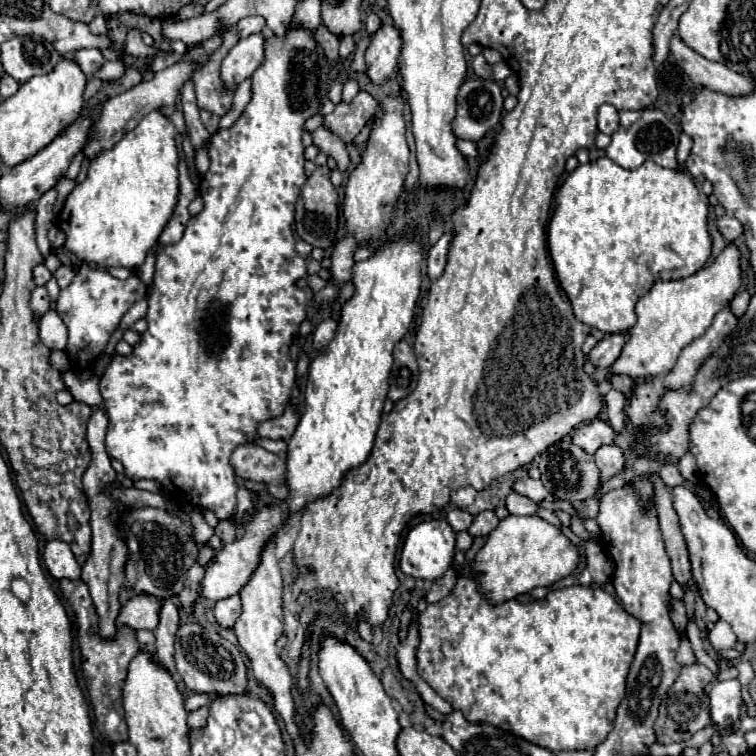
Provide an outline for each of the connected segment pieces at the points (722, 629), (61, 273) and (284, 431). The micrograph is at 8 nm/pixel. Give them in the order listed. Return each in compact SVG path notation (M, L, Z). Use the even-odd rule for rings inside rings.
M717 621L713 625L713 629L709 631L709 641L711 641L711 645L713 645L715 651L719 651L719 649L731 649L737 643L737 639L733 637L731 625L725 623L725 621Z
M61 265L55 273L53 273L53 277L57 279L57 283L59 283L59 287L63 289L63 287L67 287L69 283L71 283L71 279L75 277L75 267L67 267L67 265Z
M289 404L286 406L281 417L275 419L267 419L259 425L259 435L261 437L269 437L269 439L283 439L289 441L289 437L293 435L293 429L297 427L299 421L299 410L297 406Z

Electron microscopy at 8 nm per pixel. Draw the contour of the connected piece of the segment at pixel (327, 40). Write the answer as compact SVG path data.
M321 25L315 35L317 35L317 41L319 41L321 49L325 51L327 59L329 59L329 61L335 61L335 59L339 57L339 37L335 37L333 33L329 33L329 31L325 29L325 25Z

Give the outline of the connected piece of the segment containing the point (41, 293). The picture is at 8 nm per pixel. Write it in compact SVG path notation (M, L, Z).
M35 287L33 293L31 293L31 301L29 301L29 307L31 307L31 313L35 315L35 319L41 319L47 311L49 311L49 293L45 287Z

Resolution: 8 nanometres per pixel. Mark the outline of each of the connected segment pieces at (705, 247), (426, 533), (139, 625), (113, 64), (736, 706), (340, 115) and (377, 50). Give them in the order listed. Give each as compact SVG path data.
M607 157L579 165L557 191L557 207L549 221L547 245L557 279L567 293L575 317L605 333L625 333L635 323L635 303L659 279L679 280L699 271L711 255L707 233L707 205L701 201L693 177L683 169L665 169L645 161L639 169L623 169Z
M431 519L431 521L421 521L415 527L409 529L403 549L401 549L401 559L399 559L399 569L415 579L439 579L451 565L455 553L455 533L451 525L445 519Z
M137 595L123 605L115 623L117 625L129 625L133 629L153 631L159 623L159 611L161 611L161 599L159 597Z
M105 61L101 69L95 73L95 77L99 77L101 81L111 81L111 79L119 79L125 71L127 67L123 65L123 61Z
M729 679L729 681L719 681L713 685L711 693L711 719L717 727L721 727L723 731L729 731L741 715L741 685L737 679Z
M359 91L357 97L353 99L353 103L347 105L341 101L331 115L325 115L323 125L327 129L339 133L345 143L351 143L359 135L359 131L363 129L367 119L371 119L377 113L377 105L379 103L369 93Z
M385 23L371 35L365 61L367 61L367 75L373 83L381 85L385 79L389 79L395 73L401 49L403 49L403 39L401 39L401 29L397 25Z

